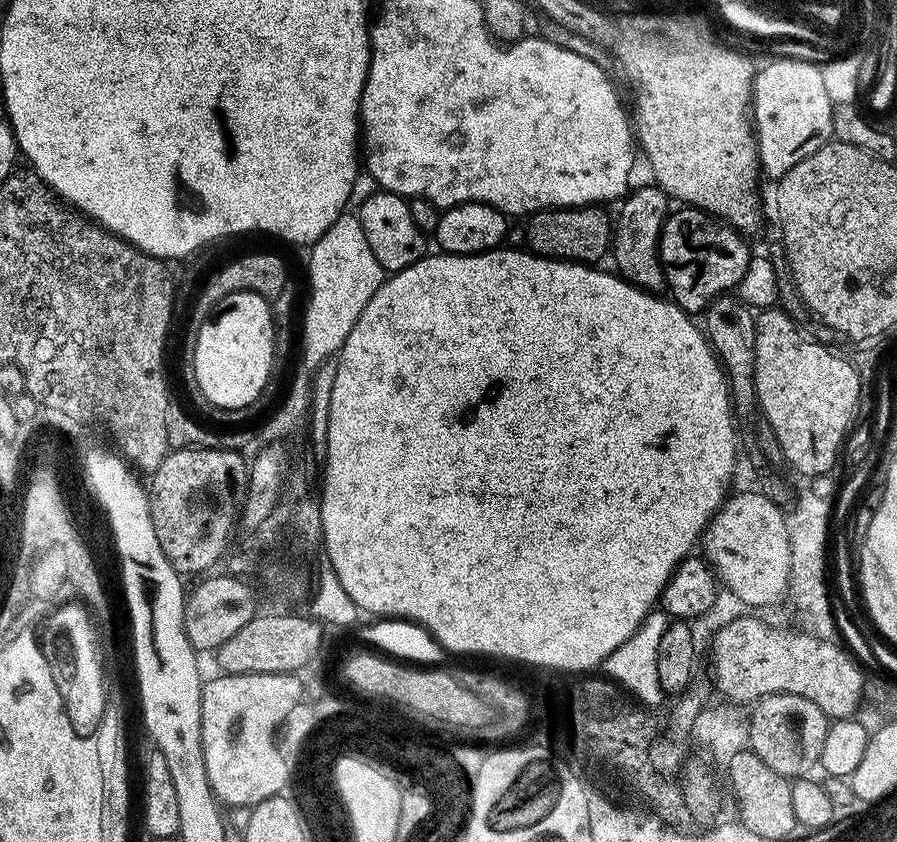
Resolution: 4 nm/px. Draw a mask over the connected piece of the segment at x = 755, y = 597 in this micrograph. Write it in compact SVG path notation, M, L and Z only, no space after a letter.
M761 491L740 492L736 495L733 493L725 499L723 508L720 508L712 515L711 520L708 521L708 527L704 530L704 535L702 537L702 548L704 544L704 552L702 551L703 559L707 560L708 563L711 564L712 571L716 573L717 581L719 581L723 587L725 584L736 599L748 606L774 606L780 603L784 598L787 599L787 596L789 595L792 553L785 515L785 511L781 508L781 505L774 503L772 499L767 497L767 495Z

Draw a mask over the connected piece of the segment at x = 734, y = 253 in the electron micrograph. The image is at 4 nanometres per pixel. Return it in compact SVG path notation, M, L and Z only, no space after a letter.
M680 206L677 209L664 219L660 231L660 265L667 291L672 291L670 296L674 303L683 312L700 314L712 301L731 293L740 285L754 252L748 249L744 241L747 239L731 224L725 224L701 208Z

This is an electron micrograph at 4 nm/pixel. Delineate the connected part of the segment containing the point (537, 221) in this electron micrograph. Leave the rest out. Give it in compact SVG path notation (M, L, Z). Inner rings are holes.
M589 206L586 208L550 208L537 212L527 221L529 224L526 224L527 247L535 255L548 256L552 260L574 260L578 264L595 265L603 256L605 259L610 252L610 237L614 224L604 211L603 207Z

